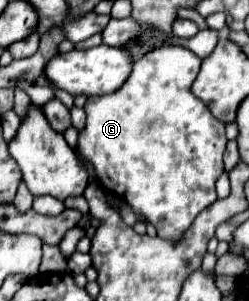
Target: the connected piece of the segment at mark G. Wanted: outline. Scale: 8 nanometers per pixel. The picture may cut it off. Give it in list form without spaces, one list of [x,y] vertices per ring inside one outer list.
[[[161,47],[145,53],[135,61],[121,91],[87,97],[83,107],[87,121],[77,139],[77,155],[93,165],[101,189],[125,199],[133,209],[141,211],[155,225],[159,237],[173,243],[179,243],[199,211],[217,199],[215,181],[223,173],[223,151],[227,145],[225,125],[191,93],[199,65],[201,59],[183,47]]]

